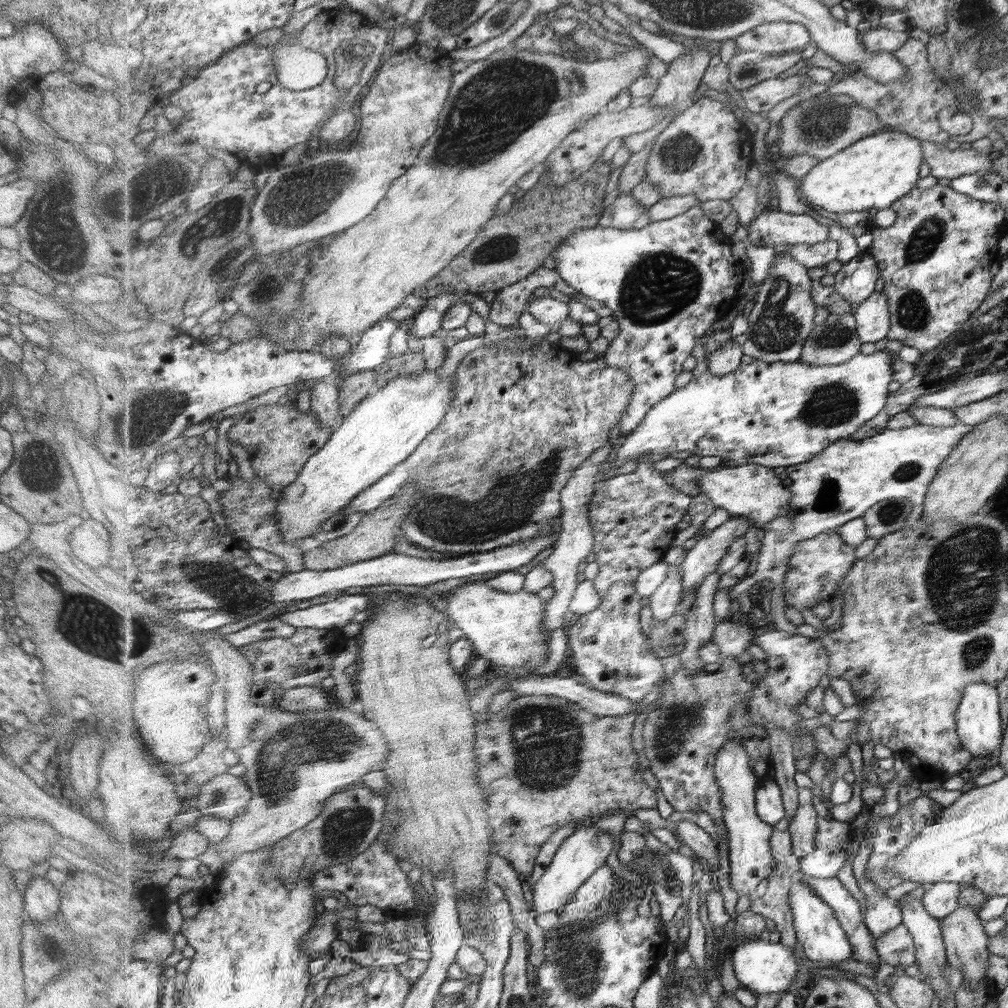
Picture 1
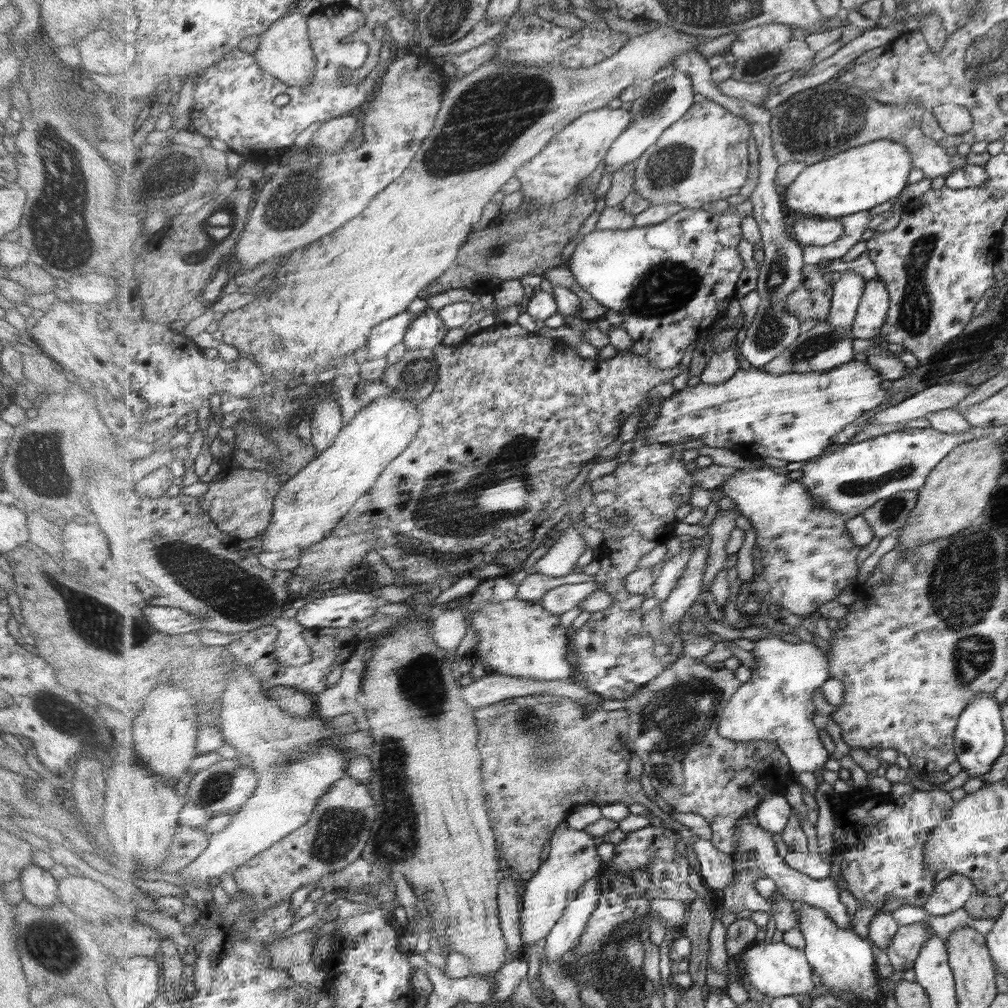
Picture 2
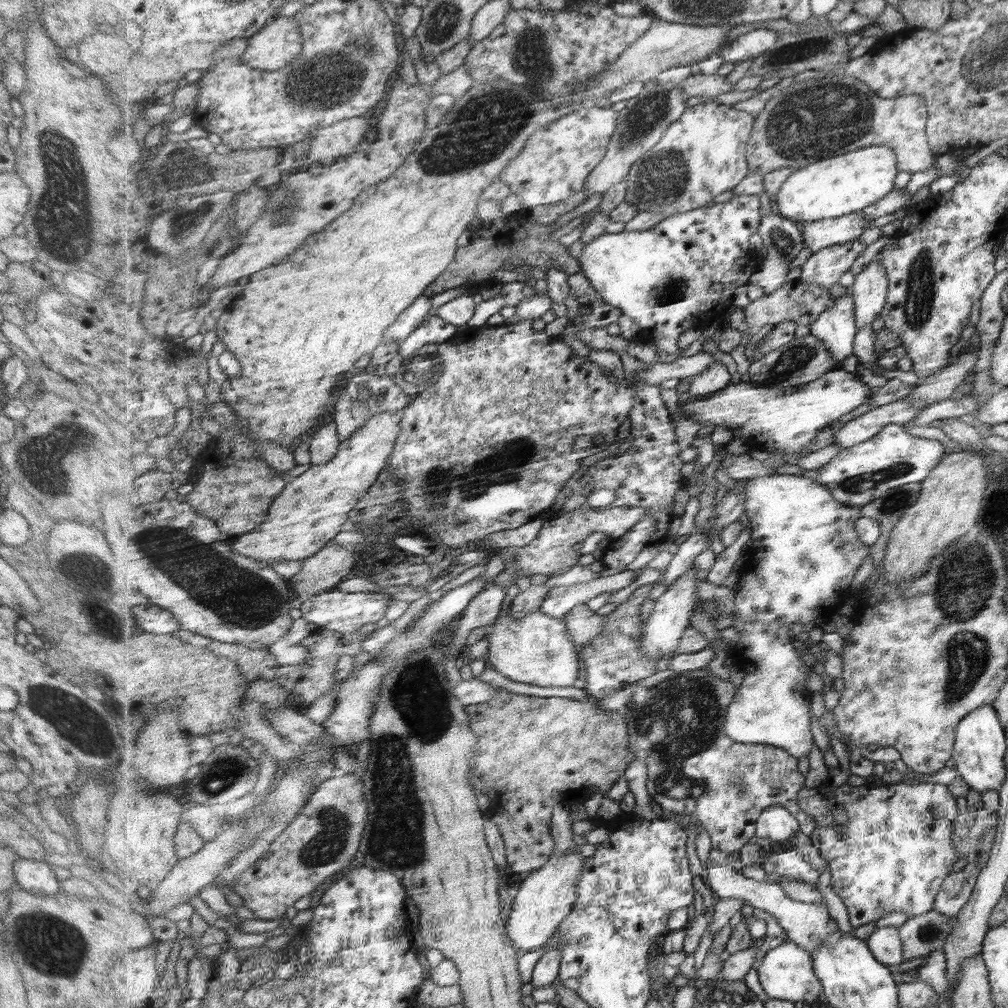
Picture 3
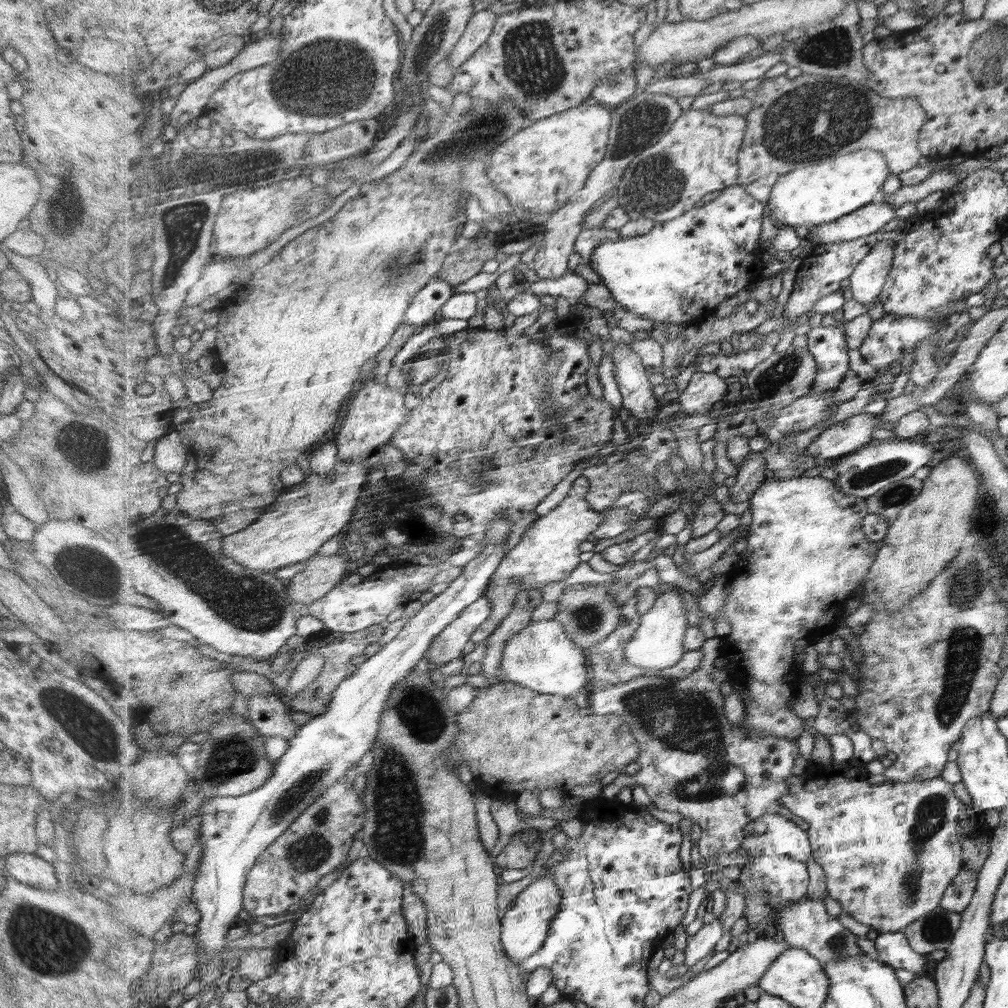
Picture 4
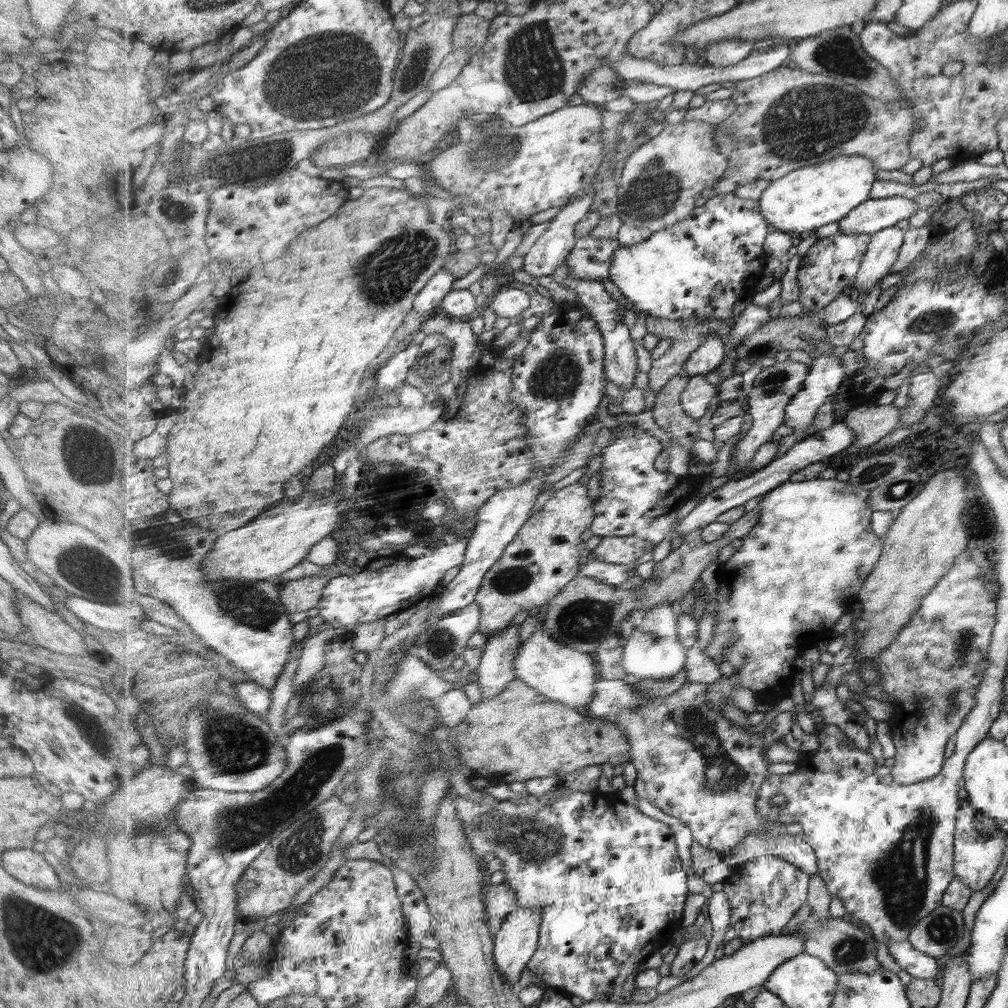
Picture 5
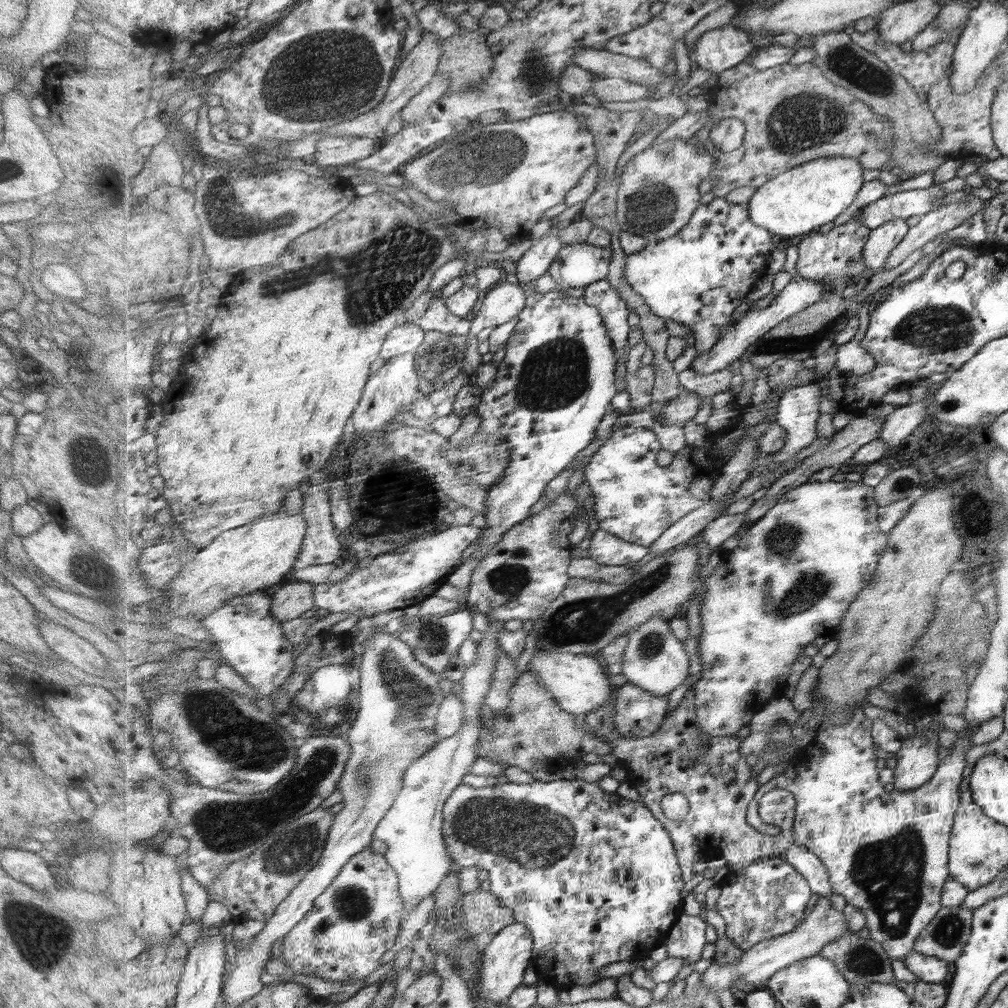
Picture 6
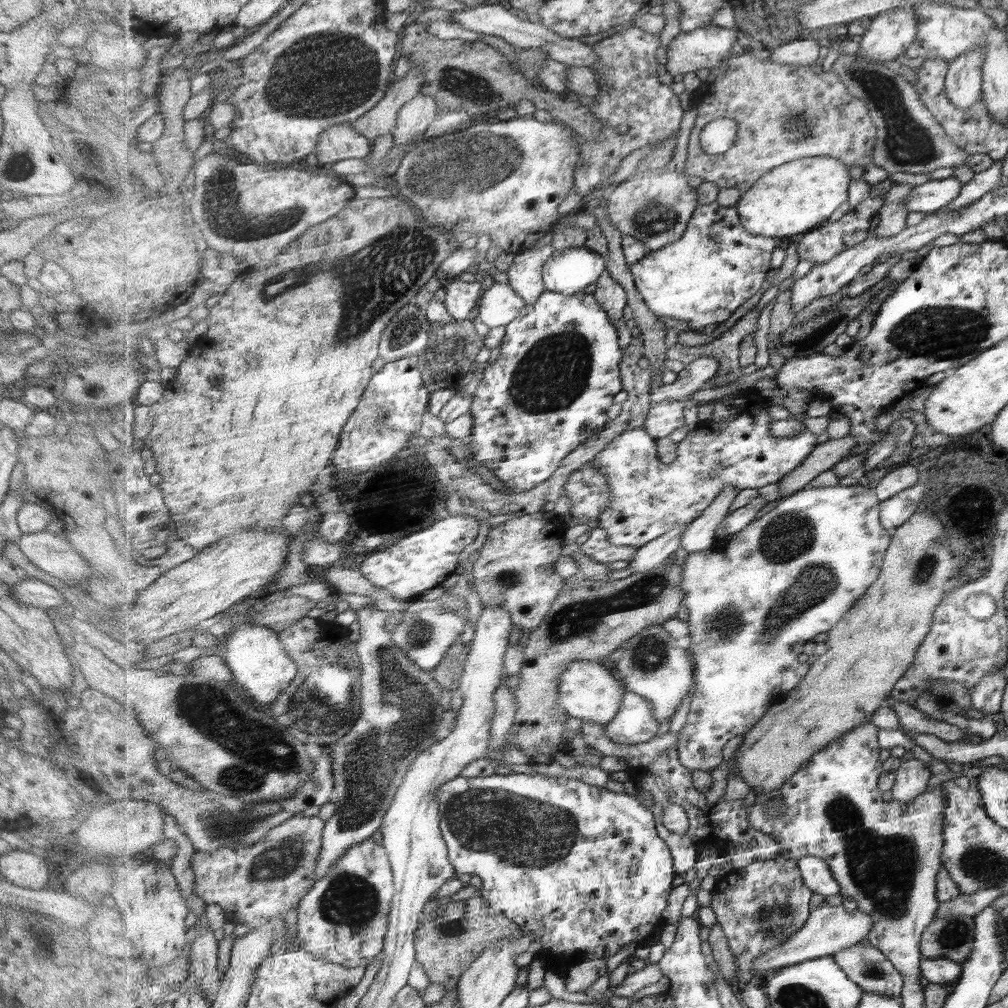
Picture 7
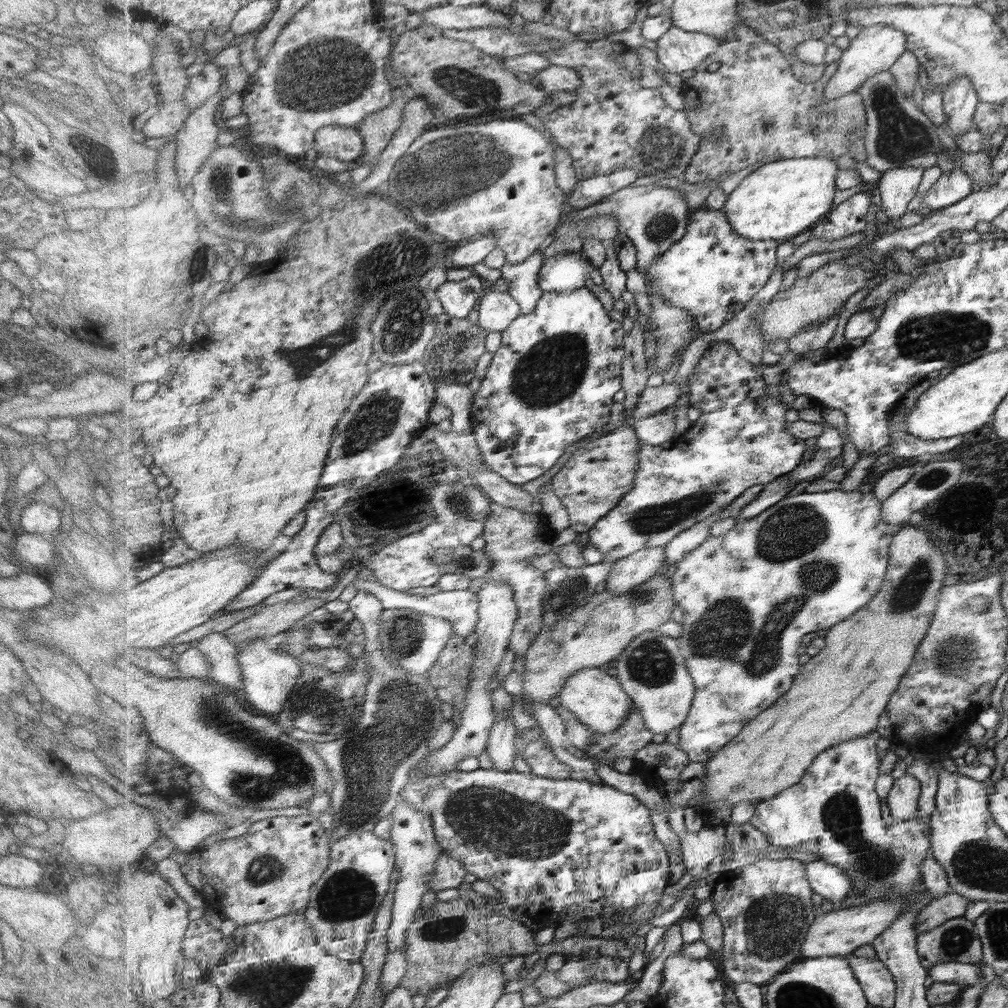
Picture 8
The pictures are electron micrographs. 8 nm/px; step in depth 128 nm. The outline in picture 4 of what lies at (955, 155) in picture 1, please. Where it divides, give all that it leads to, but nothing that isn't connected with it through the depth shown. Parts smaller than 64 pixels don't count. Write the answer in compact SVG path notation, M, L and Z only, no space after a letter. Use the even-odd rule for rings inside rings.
M802 73L798 77L787 78L779 75L765 78L757 87L744 92L745 97L753 101L748 118L745 136L738 156L740 168L737 185L750 185L758 178L768 174L787 174L797 165L815 163L827 157L849 154L859 150L878 150L888 160L892 173L907 172L919 164L921 151L918 136L928 118L927 111L919 99L901 97L885 98L874 90L867 90L867 84L848 78L831 78Z

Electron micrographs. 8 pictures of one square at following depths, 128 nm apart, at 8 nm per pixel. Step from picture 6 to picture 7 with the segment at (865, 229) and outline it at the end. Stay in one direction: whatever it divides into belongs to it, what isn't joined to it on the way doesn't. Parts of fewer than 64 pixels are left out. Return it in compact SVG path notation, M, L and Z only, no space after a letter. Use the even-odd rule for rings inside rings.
M885 193L880 198L866 198L861 204L850 209L838 221L827 221L818 229L806 233L798 243L797 253L800 259L809 260L814 266L819 266L819 264L825 264L825 262L829 262L835 256L839 256L840 252L845 249L863 242L867 237L871 236L871 234L869 235L871 220L873 220L875 214L879 214L887 195L888 193Z

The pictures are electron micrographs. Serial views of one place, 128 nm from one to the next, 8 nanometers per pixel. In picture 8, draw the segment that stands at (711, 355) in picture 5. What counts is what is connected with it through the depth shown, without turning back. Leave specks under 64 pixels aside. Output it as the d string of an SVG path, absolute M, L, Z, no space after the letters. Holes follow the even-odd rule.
M701 206L700 208L693 210L691 213L691 219L689 220L685 236L667 250L667 253L665 253L661 259L657 260L657 263L655 263L647 273L639 273L639 270L637 269L626 272L628 275L627 291L632 294L635 292L645 292L645 294L648 294L649 296L651 296L651 294L659 294L669 306L683 307L684 309L687 309L692 314L691 316L695 318L695 322L699 325L701 333L715 332L727 325L727 322L730 322L737 314L743 312L743 310L746 309L747 304L767 285L767 282L770 282L771 276L775 274L775 270L778 269L778 265L780 264L778 259L779 245L779 242L776 240L751 240L745 238L735 232L735 229L731 226L731 223L727 218L725 209L713 210L712 208L704 208Z

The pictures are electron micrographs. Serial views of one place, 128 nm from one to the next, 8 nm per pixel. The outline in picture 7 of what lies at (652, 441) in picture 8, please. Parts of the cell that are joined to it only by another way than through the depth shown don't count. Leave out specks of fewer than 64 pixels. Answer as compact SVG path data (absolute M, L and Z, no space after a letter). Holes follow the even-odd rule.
M663 401L652 406L644 424L645 430L655 440L667 438L686 424L683 416L685 406L683 401Z

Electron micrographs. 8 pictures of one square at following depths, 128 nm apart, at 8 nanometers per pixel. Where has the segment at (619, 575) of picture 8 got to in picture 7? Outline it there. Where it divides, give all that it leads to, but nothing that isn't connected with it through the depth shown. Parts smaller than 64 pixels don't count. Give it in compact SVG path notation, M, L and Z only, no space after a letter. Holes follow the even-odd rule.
M684 524L679 528L674 528L671 532L639 548L637 554L630 560L632 574L649 572L670 562L675 555L675 551L682 547L682 534L689 525Z

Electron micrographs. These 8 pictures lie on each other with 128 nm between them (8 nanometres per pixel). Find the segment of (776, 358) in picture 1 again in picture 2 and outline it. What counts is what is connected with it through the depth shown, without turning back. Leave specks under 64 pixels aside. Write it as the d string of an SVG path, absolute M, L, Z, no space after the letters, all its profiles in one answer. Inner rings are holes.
M696 50L682 52L675 56L673 65L677 71L685 71L693 81L694 91L703 94L707 99L714 100L733 111L736 115L745 117L752 126L754 138L759 151L759 177L757 187L751 193L749 199L754 204L754 217L759 223L762 232L762 247L764 250L763 266L759 266L758 294L761 302L757 313L747 330L746 339L740 345L740 353L752 367L762 367L771 362L776 356L789 349L801 334L801 323L792 312L787 309L787 298L791 296L801 282L805 280L804 245L796 240L792 233L790 214L783 203L784 189L776 184L778 168L782 165L773 150L771 121L773 111L746 100L739 100L723 94L716 81L711 78L713 68L709 66L707 58Z

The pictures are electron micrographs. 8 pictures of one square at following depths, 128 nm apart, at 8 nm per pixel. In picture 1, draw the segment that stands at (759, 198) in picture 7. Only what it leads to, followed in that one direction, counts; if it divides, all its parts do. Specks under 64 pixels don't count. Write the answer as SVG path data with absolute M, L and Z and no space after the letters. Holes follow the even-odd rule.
M882 130L812 168L801 180L801 195L813 206L839 214L883 210L917 186L921 167L925 164L923 155L920 139L899 130Z

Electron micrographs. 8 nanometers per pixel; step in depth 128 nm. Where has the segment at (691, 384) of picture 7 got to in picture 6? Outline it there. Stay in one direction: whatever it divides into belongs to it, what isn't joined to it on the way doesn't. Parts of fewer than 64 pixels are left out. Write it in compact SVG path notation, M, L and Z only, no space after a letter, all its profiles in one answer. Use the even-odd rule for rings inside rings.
M797 274L792 277L790 283L769 306L761 311L748 312L747 315L737 320L733 328L725 332L712 349L704 355L695 358L691 362L690 367L699 374L715 374L719 370L725 370L729 364L733 364L736 360L743 358L747 349L755 345L767 332L772 331L781 323L788 322L791 317L803 312L809 306L813 306L813 304L824 300L825 296L825 284L811 282L811 280L807 280L807 278Z

